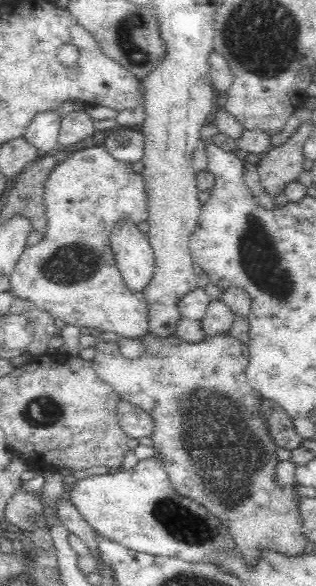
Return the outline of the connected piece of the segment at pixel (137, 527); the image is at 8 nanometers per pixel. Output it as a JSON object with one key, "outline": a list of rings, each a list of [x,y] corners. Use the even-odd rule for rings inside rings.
{"outline":[[[155,455],[139,460],[134,468],[122,472],[93,473],[83,479],[75,479],[74,485],[67,488],[65,494],[67,503],[77,509],[101,538],[111,539],[135,551],[149,552],[151,555],[173,555],[185,561],[203,562],[205,553],[223,545],[233,547],[233,536],[218,517],[199,506],[197,501],[183,498],[173,491],[164,464]]]}

